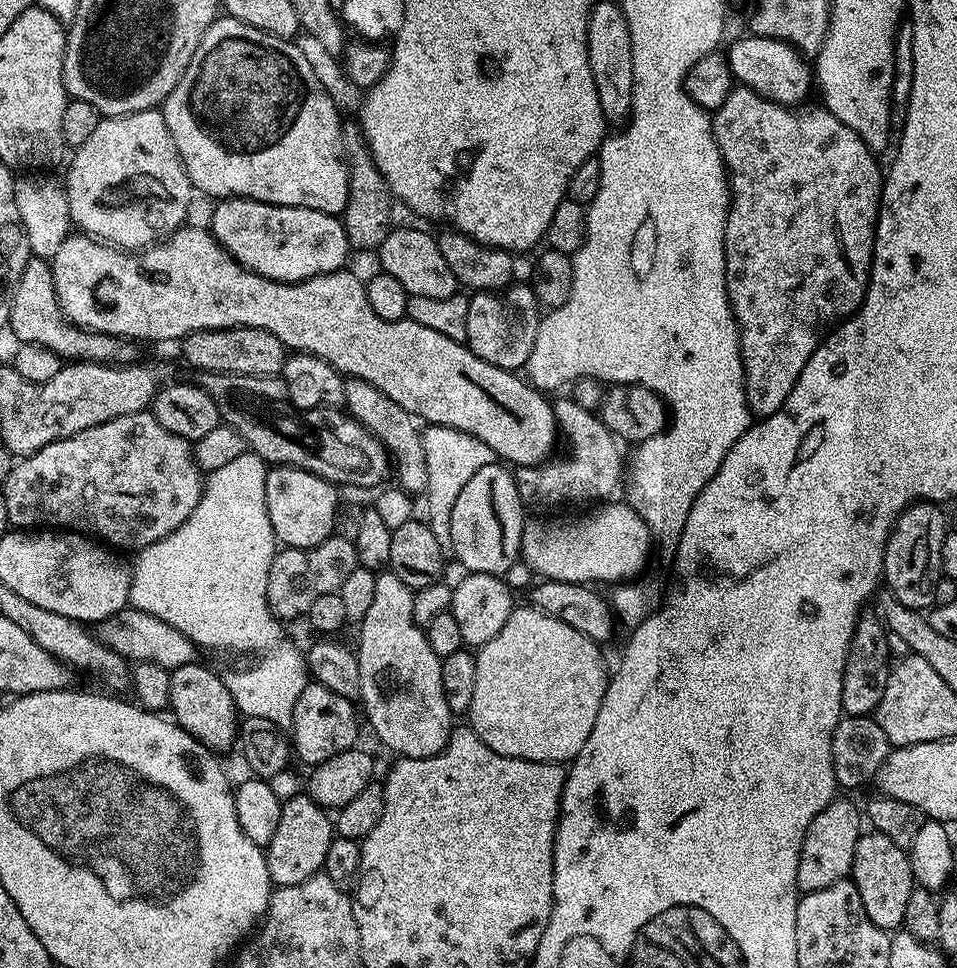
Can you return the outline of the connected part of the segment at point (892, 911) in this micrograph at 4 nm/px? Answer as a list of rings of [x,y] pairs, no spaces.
[[[875,830],[865,831],[854,850],[850,878],[858,886],[858,894],[862,894],[862,906],[866,906],[866,914],[874,926],[896,930],[903,925],[906,902],[914,887],[912,863],[908,861],[905,849],[894,846],[886,834]]]

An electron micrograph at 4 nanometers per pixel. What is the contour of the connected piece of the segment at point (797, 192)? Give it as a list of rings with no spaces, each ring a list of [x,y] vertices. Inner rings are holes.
[[[737,87],[726,98],[721,108],[715,109],[714,127],[716,141],[724,156],[724,163],[730,177],[731,200],[728,210],[728,221],[724,231],[724,257],[726,262],[732,260],[732,292],[728,296],[736,296],[736,300],[744,300],[748,308],[752,308],[752,292],[760,292],[760,288],[776,288],[776,292],[784,292],[784,300],[804,300],[804,316],[808,320],[828,320],[828,316],[845,318],[860,311],[860,304],[868,292],[868,278],[872,275],[872,247],[876,241],[876,221],[880,215],[880,193],[882,191],[882,168],[876,165],[877,157],[871,148],[850,130],[838,117],[827,110],[812,112],[809,116],[795,116],[783,104],[776,104],[759,96],[751,88]],[[832,288],[832,296],[836,296],[836,308],[828,304],[828,300],[816,300],[816,292],[828,292]]]

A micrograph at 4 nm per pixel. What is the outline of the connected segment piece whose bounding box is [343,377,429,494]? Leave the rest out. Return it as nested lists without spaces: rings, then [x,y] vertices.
[[[347,377],[344,380],[345,409],[357,421],[363,423],[380,441],[394,459],[396,468],[401,471],[399,483],[410,494],[423,493],[428,486],[429,474],[426,472],[423,437],[419,427],[416,428],[415,417],[404,407],[398,406],[393,399],[378,390],[372,383],[358,377]]]

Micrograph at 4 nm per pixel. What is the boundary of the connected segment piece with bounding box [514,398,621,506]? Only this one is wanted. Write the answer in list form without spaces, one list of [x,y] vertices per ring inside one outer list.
[[[570,398],[555,401],[554,411],[556,422],[561,433],[568,435],[568,440],[572,443],[572,457],[564,460],[561,464],[556,464],[553,468],[549,466],[520,466],[515,469],[516,488],[520,491],[520,499],[525,505],[531,504],[564,504],[569,500],[572,504],[580,504],[583,500],[588,502],[600,502],[616,488],[616,483],[620,480],[620,448],[617,437],[613,436],[612,431],[607,428],[604,421],[595,412],[582,410]]]

